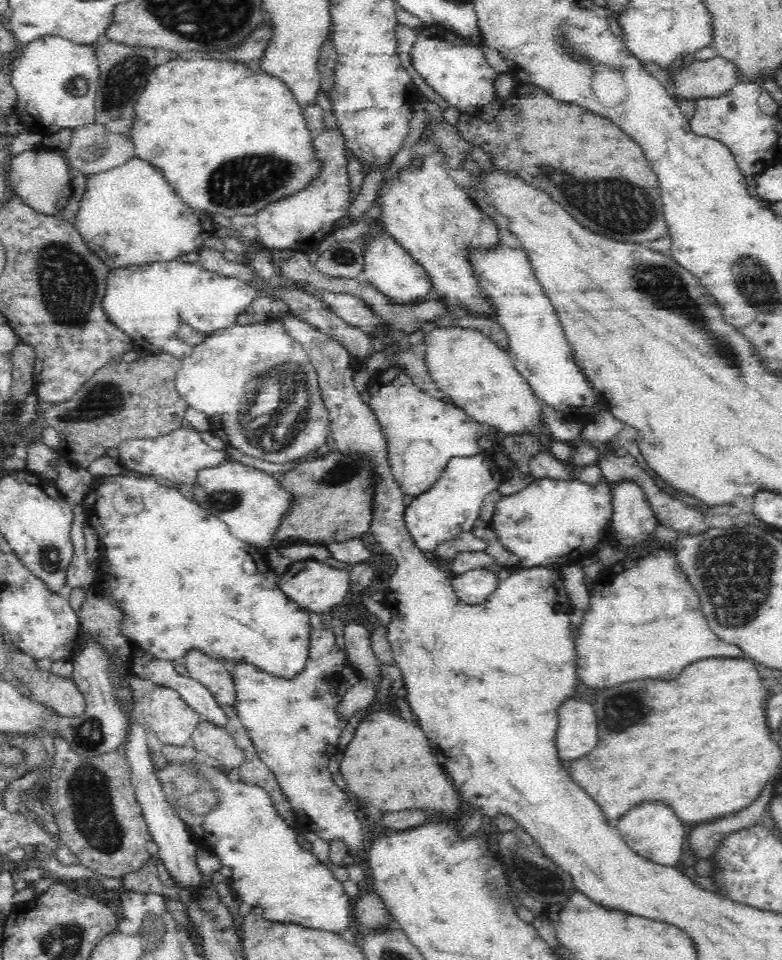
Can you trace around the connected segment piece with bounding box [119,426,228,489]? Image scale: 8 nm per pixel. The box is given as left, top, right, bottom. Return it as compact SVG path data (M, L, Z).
M180 427L169 435L159 436L153 439L125 438L119 446L121 463L126 471L135 471L142 474L161 476L166 480L182 484L190 488L196 483L197 474L208 467L220 466L228 460L226 450L212 449L202 438L195 428Z

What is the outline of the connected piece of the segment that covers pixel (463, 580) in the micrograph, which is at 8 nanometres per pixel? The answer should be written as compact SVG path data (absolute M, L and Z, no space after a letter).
M476 567L471 571L464 571L451 581L462 605L486 604L487 599L499 586L496 573L484 567Z

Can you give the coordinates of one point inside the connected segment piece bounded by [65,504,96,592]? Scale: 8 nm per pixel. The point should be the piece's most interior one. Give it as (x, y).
(80, 574)

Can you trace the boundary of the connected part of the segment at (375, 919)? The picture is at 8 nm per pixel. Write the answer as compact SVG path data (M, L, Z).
M372 891L360 894L356 898L353 912L355 928L359 936L364 929L389 928L396 925L396 922L390 917L386 905L382 903L382 899Z

